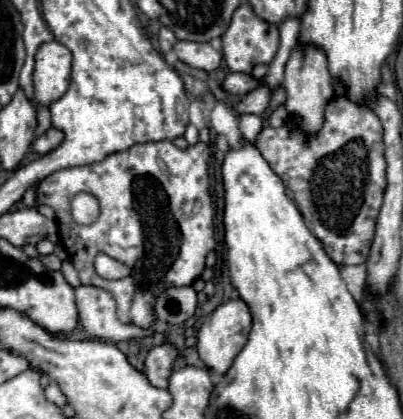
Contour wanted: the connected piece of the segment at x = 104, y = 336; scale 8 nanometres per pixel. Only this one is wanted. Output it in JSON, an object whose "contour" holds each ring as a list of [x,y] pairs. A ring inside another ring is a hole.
{"contour":[[[78,286],[76,288],[76,306],[80,314],[80,326],[100,340],[120,342],[120,340],[136,340],[154,336],[152,329],[124,324],[116,314],[116,300],[108,290],[100,290],[96,286]]]}

